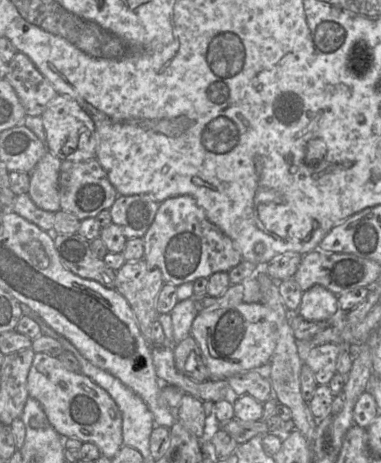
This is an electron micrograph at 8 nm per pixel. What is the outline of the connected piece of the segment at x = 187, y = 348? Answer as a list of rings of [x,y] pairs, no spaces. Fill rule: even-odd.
[[[192,335],[173,344],[175,366],[185,376],[203,382],[210,380],[206,358]]]

